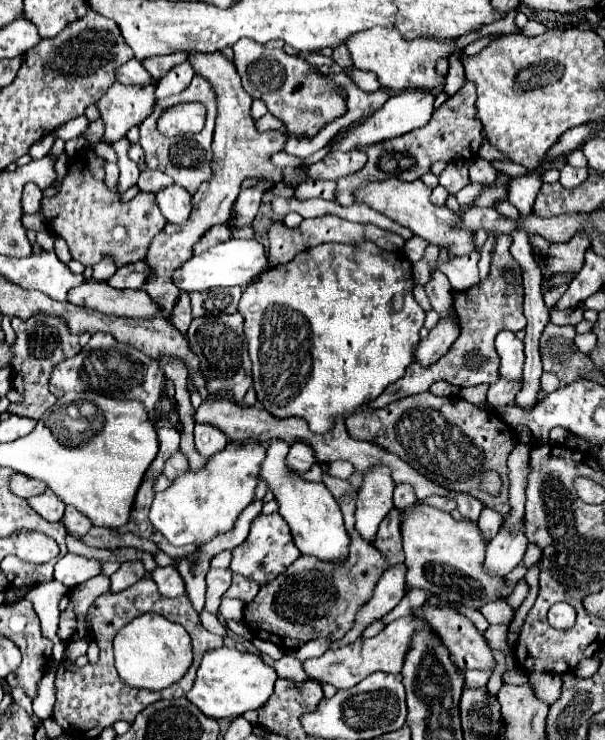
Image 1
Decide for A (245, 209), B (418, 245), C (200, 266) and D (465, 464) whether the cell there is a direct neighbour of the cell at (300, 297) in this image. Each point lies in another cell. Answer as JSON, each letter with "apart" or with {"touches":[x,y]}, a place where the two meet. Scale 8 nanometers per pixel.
{"A":"apart","B":{"touches":[407,257]},"C":{"touches":[262,274]},"D":{"touches":[357,409]}}

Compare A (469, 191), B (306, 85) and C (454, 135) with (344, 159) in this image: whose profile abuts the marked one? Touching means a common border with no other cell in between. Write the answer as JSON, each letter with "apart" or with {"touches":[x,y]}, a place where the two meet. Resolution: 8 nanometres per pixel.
{"A":"apart","B":"apart","C":{"touches":[357,171]}}

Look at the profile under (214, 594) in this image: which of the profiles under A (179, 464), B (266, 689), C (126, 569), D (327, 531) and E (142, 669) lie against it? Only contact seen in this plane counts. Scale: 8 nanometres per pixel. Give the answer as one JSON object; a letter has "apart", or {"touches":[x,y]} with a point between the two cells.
{"A":"apart","B":"apart","C":"apart","D":"apart","E":"apart"}

